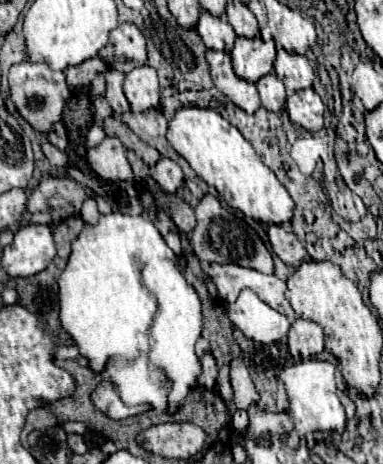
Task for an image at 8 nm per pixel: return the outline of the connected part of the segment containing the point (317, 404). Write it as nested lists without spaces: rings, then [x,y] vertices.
[[[307,359],[304,363],[293,364],[280,371],[280,379],[284,381],[290,399],[288,413],[294,419],[294,433],[298,437],[304,437],[310,431],[336,431],[336,433],[344,431],[346,413],[336,395],[334,371],[336,367],[332,363],[318,359]]]

